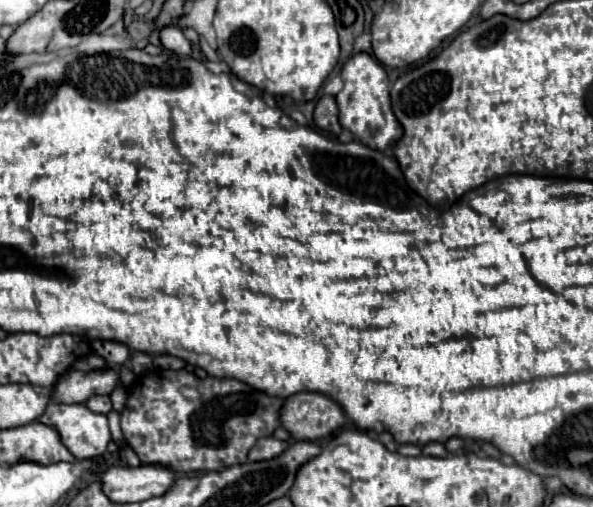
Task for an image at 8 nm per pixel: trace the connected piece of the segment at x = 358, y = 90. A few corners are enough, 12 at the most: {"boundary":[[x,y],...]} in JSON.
{"boundary":[[367,53],[341,69],[339,123],[371,149],[401,137],[389,79]]}

